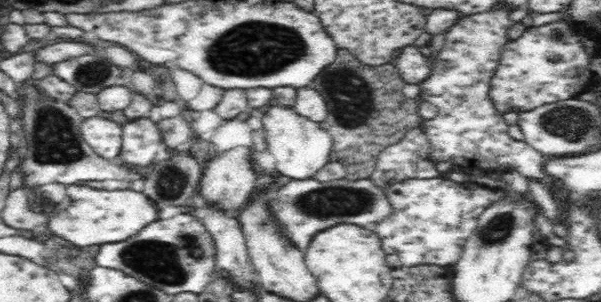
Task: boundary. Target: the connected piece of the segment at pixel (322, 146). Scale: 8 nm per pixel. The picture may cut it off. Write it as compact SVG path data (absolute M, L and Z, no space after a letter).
M268 106L264 110L262 129L266 132L267 149L274 158L276 175L286 176L292 180L313 179L314 175L330 162L333 139L319 123L298 116L293 107Z

